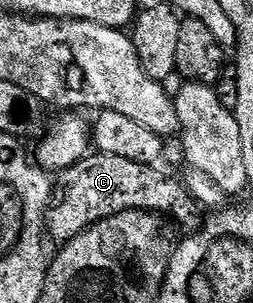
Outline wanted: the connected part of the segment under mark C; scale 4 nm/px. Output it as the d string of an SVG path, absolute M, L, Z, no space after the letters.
M96 152L85 156L55 177L52 202L46 217L46 228L51 239L59 242L73 240L91 224L123 212L154 212L167 218L173 225L176 223L181 233L199 232L206 219L199 201L179 179L171 180L167 175L170 176L159 167L130 162L130 158L118 158L114 154Z

